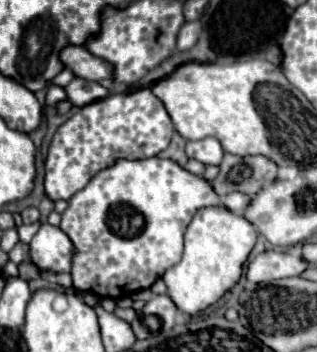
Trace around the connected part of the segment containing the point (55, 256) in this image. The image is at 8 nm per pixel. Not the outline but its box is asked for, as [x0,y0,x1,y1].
[30,223,74,273]

